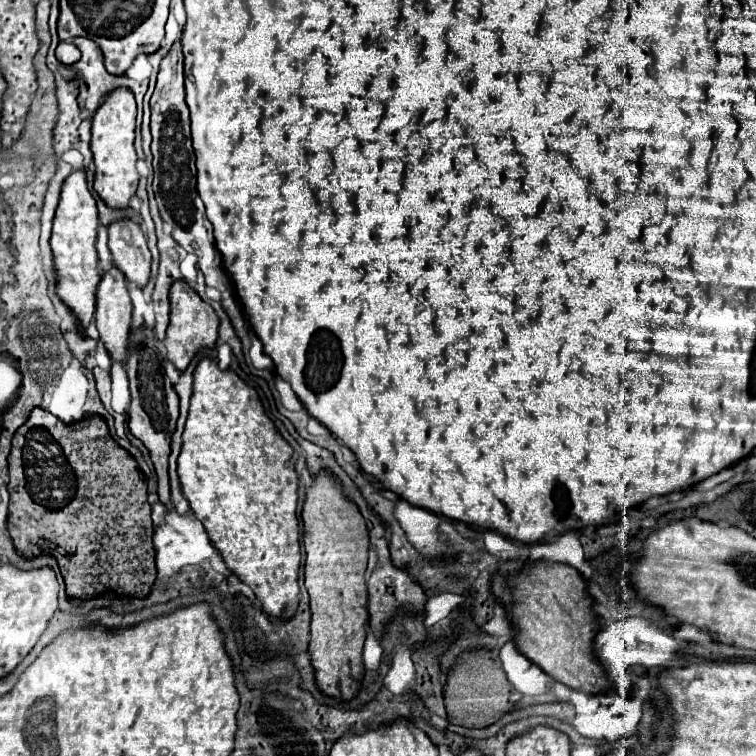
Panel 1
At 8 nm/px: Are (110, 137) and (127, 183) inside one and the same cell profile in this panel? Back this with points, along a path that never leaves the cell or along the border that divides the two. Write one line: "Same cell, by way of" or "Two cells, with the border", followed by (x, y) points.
Same cell, by way of (119, 161)

